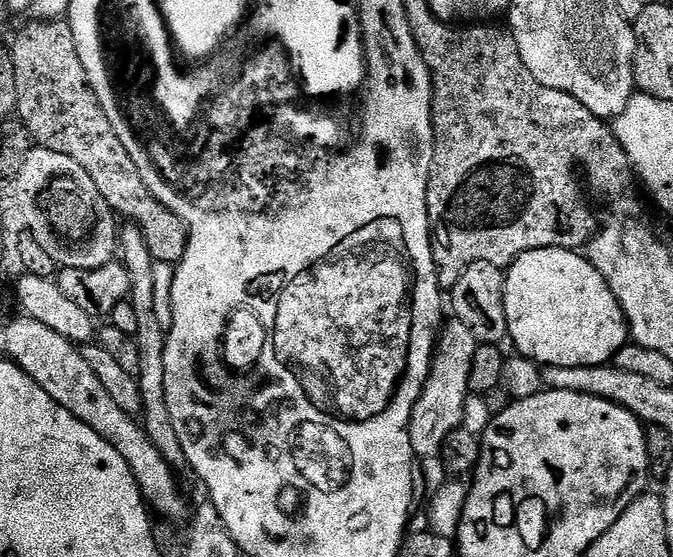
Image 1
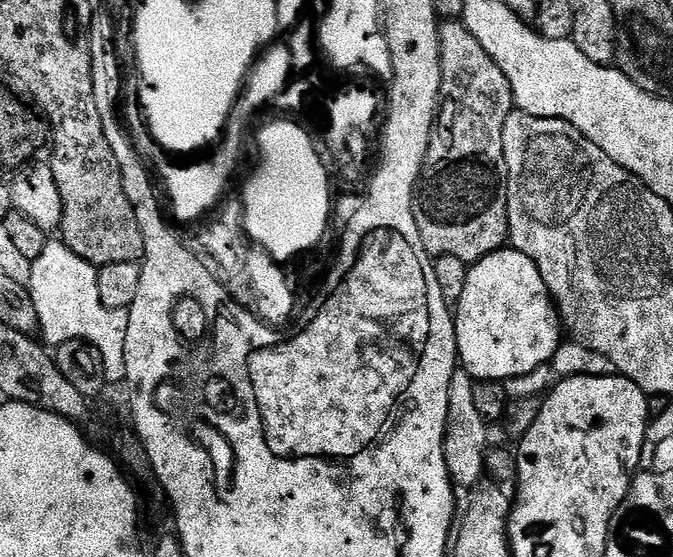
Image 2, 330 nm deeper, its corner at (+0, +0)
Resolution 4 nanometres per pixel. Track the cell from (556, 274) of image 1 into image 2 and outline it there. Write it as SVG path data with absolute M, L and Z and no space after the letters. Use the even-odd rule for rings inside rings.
M505 246L486 258L477 260L468 269L462 298L454 310L456 321L456 351L463 371L477 380L505 381L518 374L530 374L538 366L549 363L562 343L560 313L556 311L552 297L548 295L546 282L538 274L538 266L526 254L514 247Z

